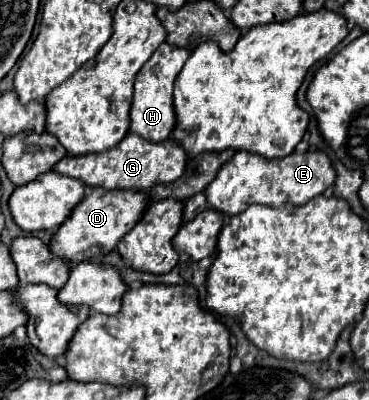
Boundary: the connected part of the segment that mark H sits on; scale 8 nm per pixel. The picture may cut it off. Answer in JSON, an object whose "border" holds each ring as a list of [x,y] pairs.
{"border":[[[163,43],[151,55],[151,59],[141,67],[135,79],[135,95],[131,105],[131,129],[129,129],[131,133],[137,133],[147,141],[163,141],[171,135],[177,121],[175,107],[173,107],[173,83],[189,55],[191,51],[185,47]]]}

